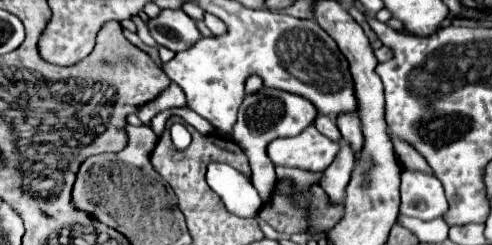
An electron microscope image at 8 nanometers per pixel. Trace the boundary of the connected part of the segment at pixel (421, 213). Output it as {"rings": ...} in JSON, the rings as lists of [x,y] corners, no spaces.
{"rings":[[[402,171],[402,215],[414,213],[414,217],[422,221],[430,221],[442,217],[448,211],[448,201],[444,197],[442,183],[418,171]]]}

